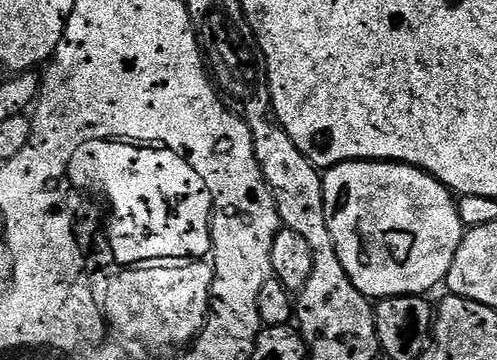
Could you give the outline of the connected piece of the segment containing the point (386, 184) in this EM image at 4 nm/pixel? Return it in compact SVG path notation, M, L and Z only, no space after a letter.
M357 161L355 163L339 163L327 168L323 172L324 177L324 204L326 205L326 217L328 228L334 237L334 245L338 253L338 261L342 261L342 269L350 277L350 281L358 290L367 295L369 300L379 301L389 299L391 295L424 295L431 287L436 287L447 280L450 273L450 265L454 261L454 253L458 253L458 245L464 239L465 226L460 216L458 199L453 192L448 190L431 175L429 171L423 171L417 167L411 167L405 163L390 163L387 161Z

